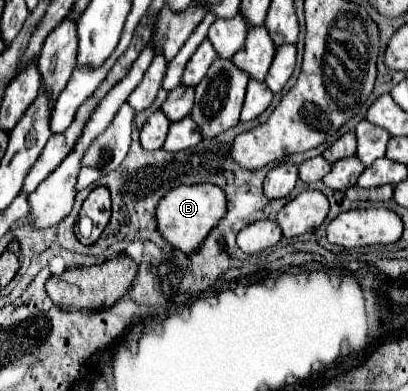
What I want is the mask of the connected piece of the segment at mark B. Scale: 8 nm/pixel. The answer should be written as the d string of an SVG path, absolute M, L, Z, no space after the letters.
M189 185L169 191L157 205L157 229L163 239L183 253L193 253L207 233L219 223L227 211L227 201L223 189L217 185Z

